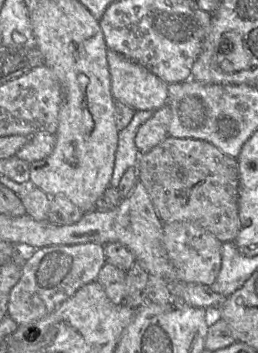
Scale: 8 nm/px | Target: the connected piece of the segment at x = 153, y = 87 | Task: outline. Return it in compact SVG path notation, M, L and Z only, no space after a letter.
M107 51L111 89L115 100L137 110L156 111L167 103L168 85L139 64Z

